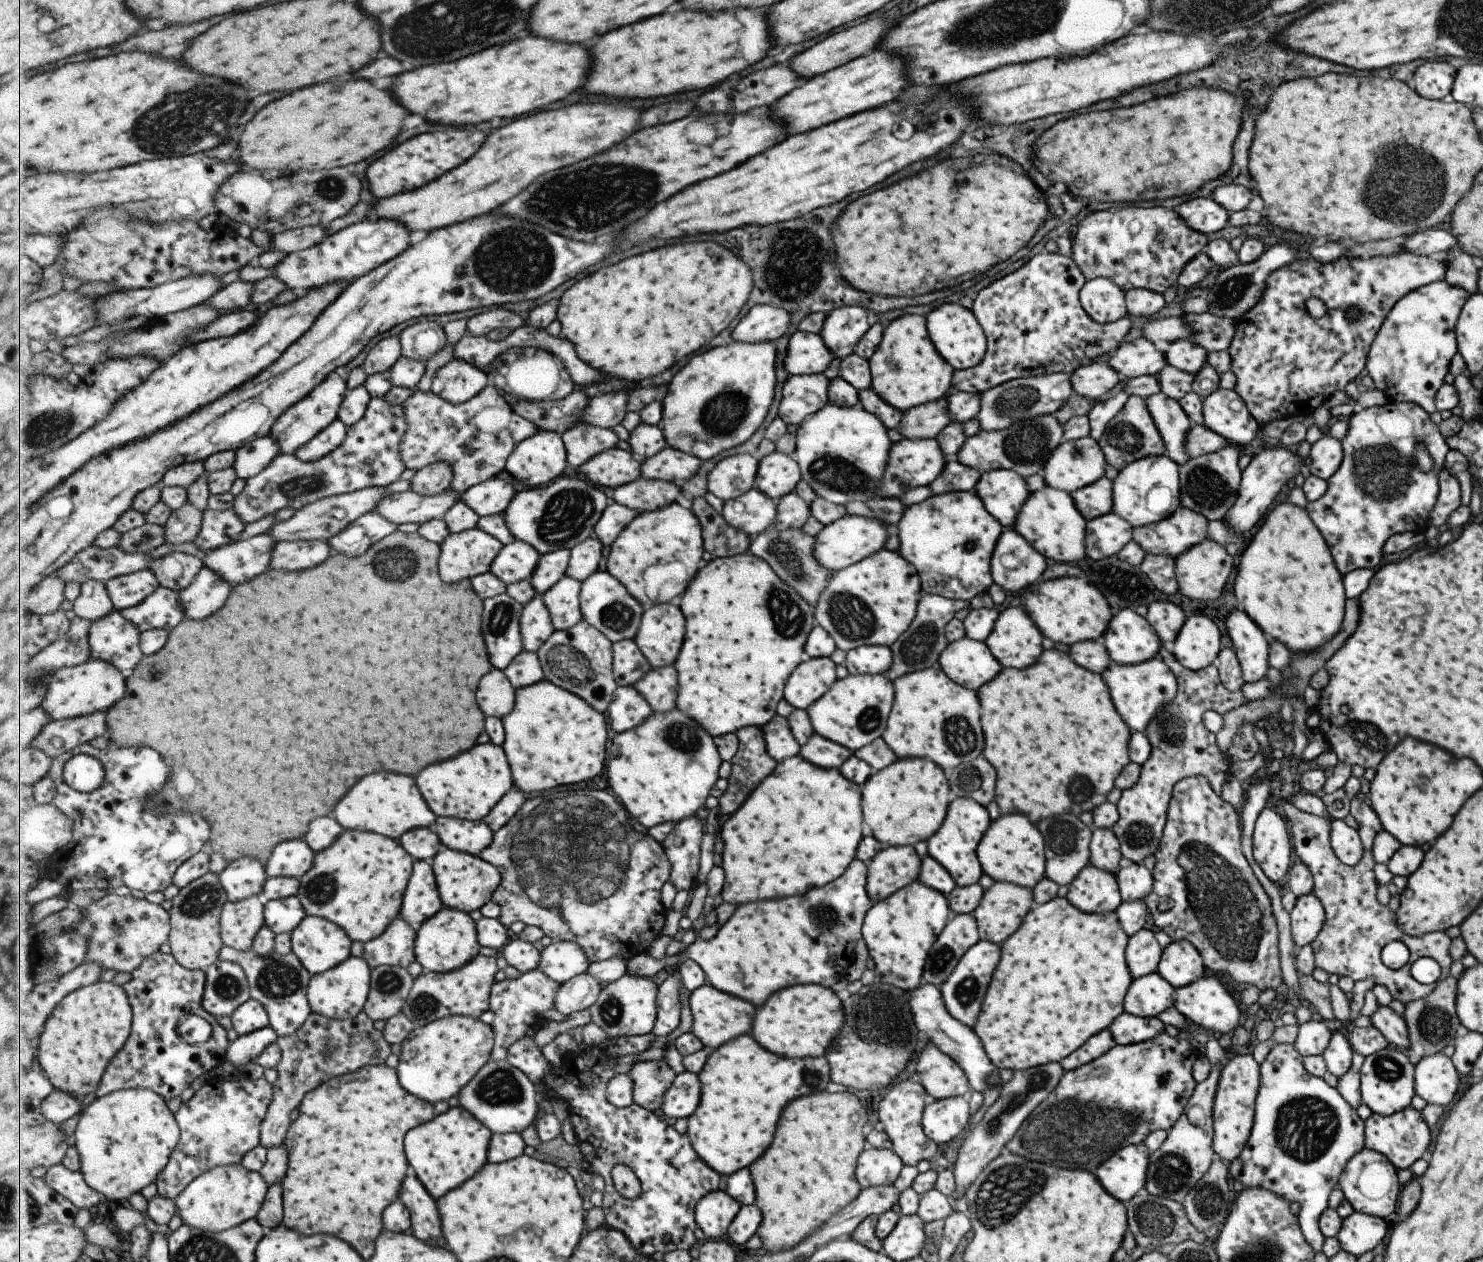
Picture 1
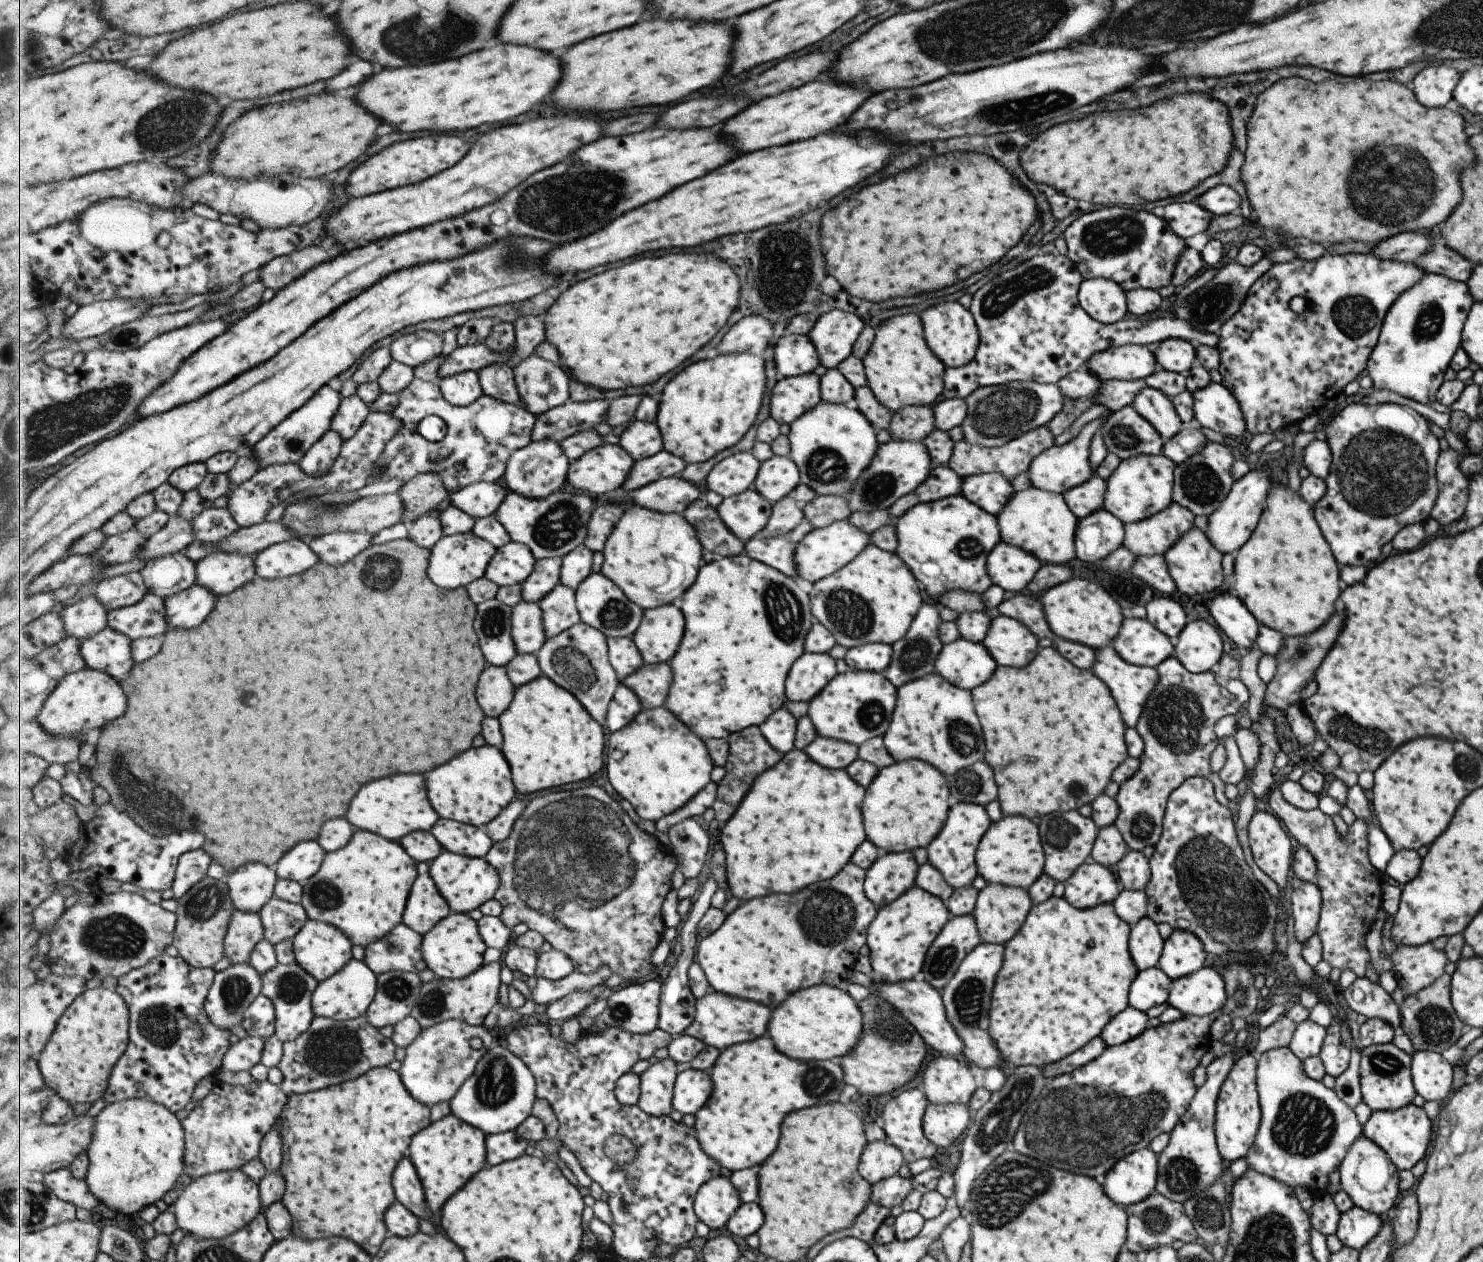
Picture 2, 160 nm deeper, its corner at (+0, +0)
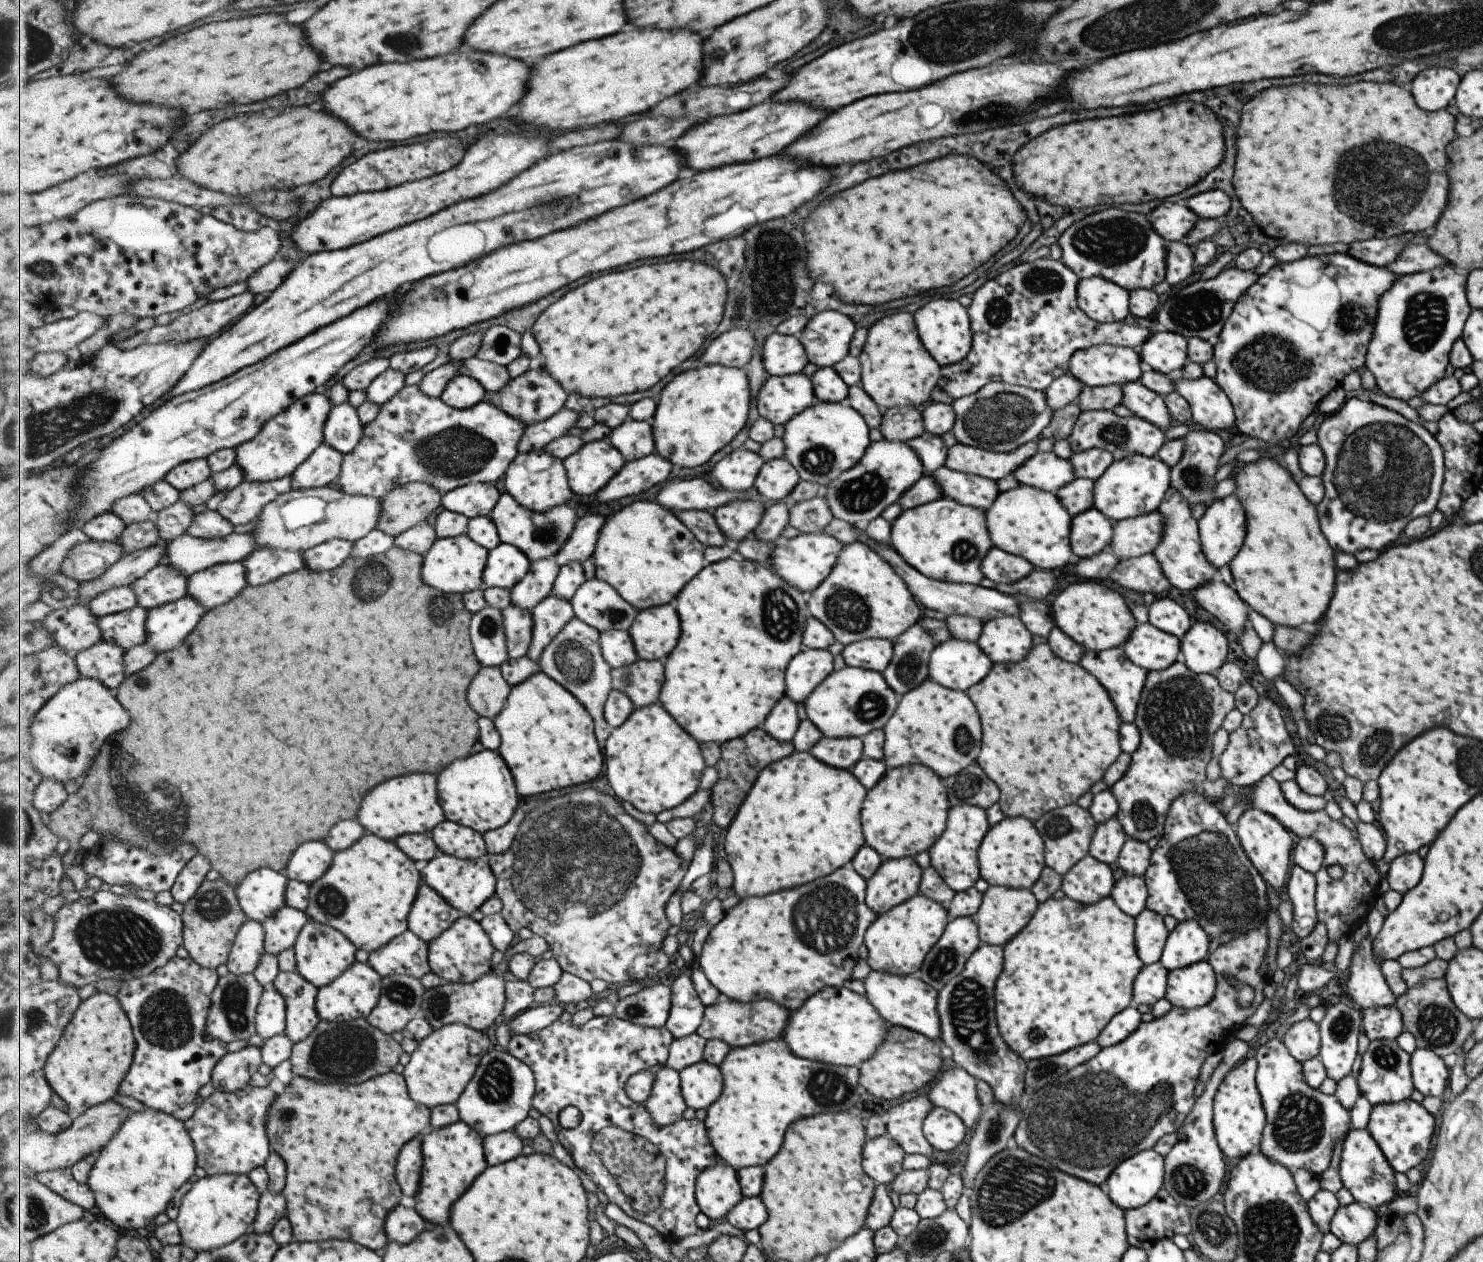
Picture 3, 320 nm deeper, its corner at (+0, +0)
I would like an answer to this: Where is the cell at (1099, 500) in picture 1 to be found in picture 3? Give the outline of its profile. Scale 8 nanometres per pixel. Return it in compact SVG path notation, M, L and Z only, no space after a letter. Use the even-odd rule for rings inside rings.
M1074 478L1052 493L1058 498L1069 516L1075 516L1092 507L1093 481Z

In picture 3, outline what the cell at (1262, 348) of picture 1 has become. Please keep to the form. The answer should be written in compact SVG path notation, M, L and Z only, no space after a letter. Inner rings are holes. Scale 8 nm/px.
M1330 253L1326 255L1316 255L1303 257L1288 263L1275 263L1267 272L1257 280L1237 299L1233 305L1232 312L1225 319L1217 340L1212 346L1212 361L1216 366L1216 373L1213 382L1225 393L1227 400L1231 403L1235 423L1233 431L1238 431L1245 436L1262 440L1263 442L1291 442L1300 434L1299 424L1316 410L1317 402L1331 390L1341 386L1343 376L1349 372L1359 370L1363 366L1367 343L1372 335L1375 313L1377 310L1377 299L1385 292L1397 277L1389 272L1385 267L1375 267L1365 264L1363 261L1355 260L1347 253Z

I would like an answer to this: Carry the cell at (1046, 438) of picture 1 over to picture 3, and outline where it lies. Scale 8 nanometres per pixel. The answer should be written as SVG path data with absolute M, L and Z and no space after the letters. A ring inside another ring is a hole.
M1036 441L1028 442L1010 453L998 453L955 443L946 448L943 466L949 470L977 475L996 481L1012 472L1038 450Z

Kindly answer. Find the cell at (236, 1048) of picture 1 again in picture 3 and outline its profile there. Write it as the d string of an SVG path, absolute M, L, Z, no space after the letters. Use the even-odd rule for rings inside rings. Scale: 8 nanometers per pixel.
M245 1047L236 1053L229 1053L217 1063L212 1076L215 1091L236 1093L249 1086L253 1074L264 1063L262 1048Z

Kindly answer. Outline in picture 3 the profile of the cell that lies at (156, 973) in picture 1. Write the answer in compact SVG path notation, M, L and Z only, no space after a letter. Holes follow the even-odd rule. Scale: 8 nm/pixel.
M191 956L186 959L175 957L169 964L154 970L150 975L121 982L117 998L132 1020L137 1043L132 1067L120 1086L121 1095L131 1096L149 1109L173 1114L175 1110L195 1102L199 1090L207 1084L212 1084L217 1063L228 1054L225 1041L208 1035L208 1014L212 1007L212 994L219 982L217 969L201 966Z

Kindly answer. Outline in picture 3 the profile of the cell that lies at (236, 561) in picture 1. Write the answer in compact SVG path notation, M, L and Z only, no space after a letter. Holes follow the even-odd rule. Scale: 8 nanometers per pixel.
M244 562L218 564L188 578L187 596L196 598L207 610L231 602L248 587Z

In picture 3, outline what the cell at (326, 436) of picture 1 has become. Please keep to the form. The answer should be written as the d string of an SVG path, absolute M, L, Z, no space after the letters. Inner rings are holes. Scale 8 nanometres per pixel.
M328 444L319 448L292 474L292 488L316 489L335 483L341 474L345 455Z

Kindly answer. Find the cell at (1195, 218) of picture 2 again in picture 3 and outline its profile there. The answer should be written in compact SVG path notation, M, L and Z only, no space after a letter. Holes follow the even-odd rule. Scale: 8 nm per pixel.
M1161 202L1155 210L1147 213L1146 217L1153 230L1167 243L1181 241L1199 219L1185 205L1169 202Z

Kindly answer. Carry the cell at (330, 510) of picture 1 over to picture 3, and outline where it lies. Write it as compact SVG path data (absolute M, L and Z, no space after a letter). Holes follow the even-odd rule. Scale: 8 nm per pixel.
M188 532L179 538L168 542L166 553L162 562L174 566L183 576L190 577L196 572L207 570L218 564L230 562L244 562L253 551L259 546L256 544L256 538L253 533L236 534L231 533L222 539L200 539L191 536Z

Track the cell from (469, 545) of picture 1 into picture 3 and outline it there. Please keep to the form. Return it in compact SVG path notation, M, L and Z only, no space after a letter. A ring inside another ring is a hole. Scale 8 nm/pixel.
M469 535L437 539L424 555L422 576L425 584L447 594L462 594L484 589L484 570L488 566L490 550L477 544Z

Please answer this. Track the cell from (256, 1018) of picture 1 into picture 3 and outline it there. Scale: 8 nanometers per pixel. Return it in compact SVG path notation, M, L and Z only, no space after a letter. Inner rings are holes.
M277 987L267 988L261 997L256 1016L258 1034L264 1040L285 1034L287 1017L288 1001Z

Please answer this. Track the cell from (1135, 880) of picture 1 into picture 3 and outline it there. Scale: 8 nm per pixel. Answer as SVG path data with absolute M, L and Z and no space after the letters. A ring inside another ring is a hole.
M1126 837L1115 862L1117 874L1141 875L1147 868L1150 850L1146 842Z

